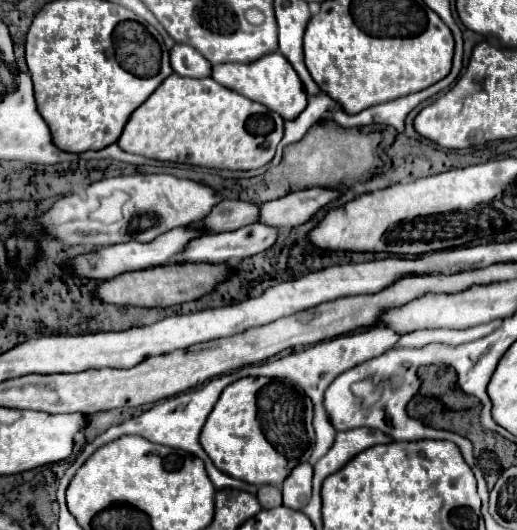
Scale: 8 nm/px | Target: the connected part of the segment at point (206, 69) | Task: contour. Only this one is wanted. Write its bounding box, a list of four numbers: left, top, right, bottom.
[170,45,212,77]

